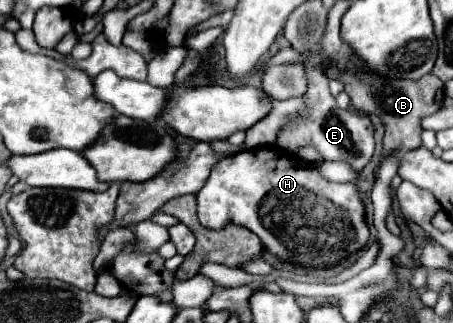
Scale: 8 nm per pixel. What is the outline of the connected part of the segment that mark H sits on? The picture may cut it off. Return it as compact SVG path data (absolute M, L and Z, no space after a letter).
M276 146L242 150L214 166L198 196L198 220L220 230L228 220L260 236L270 254L302 268L332 268L366 248L370 232L356 184L326 180L316 168Z

